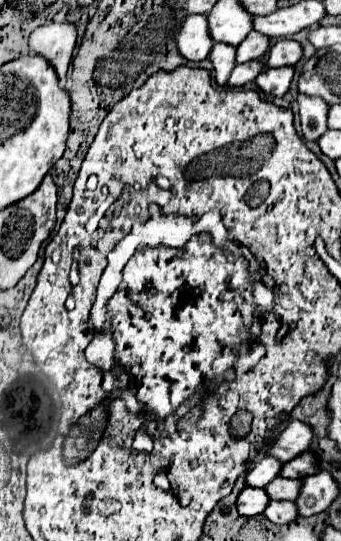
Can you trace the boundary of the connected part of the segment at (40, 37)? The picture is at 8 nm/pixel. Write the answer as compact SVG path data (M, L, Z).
M50 21L32 31L30 51L44 55L54 65L58 77L64 77L70 65L76 41L78 41L78 29L74 23Z

